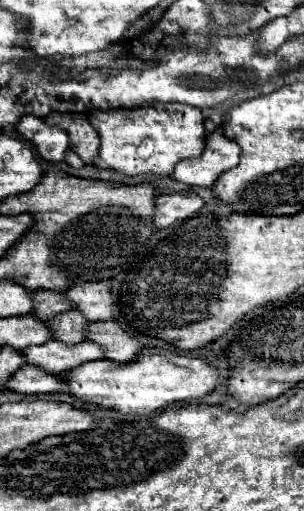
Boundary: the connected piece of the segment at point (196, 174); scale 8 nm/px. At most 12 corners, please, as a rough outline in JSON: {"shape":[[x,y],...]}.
{"shape":[[222,130],[202,156],[178,162],[172,178],[210,188],[238,166],[240,146]]}

